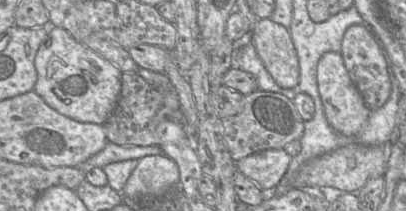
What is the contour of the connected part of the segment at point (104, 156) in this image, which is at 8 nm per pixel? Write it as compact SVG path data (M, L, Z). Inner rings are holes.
M107 142L103 150L91 156L89 159L77 167L86 173L95 167L103 168L110 163L132 159L140 160L143 157L151 155L164 154L158 145L122 146L114 144L112 142Z

